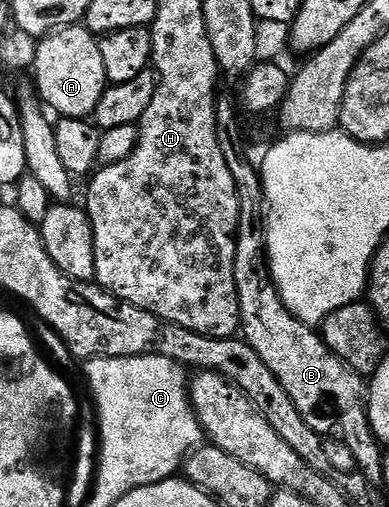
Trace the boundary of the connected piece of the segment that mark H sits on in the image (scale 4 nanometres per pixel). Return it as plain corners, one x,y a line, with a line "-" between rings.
162,16
162,24
152,24
155,40
151,39
142,45
143,49
149,49
152,64
158,67
158,85
146,104
146,109
137,117
136,129
138,140
134,149
126,158
99,167
89,177
90,189
86,192
86,204
84,203
84,215
88,221
92,250
94,251
94,280
105,292
110,293
123,304
131,304
133,307
142,308
146,312
157,316
159,319
184,330
194,331
200,336
233,337
239,331
238,323
238,294
234,291
234,254
232,251
232,232
226,229
226,211
237,209
240,204
240,188
235,183
233,174
229,169
230,164
225,161
223,151
220,150
220,142
217,141
218,128
215,124
214,83
220,75
220,67
214,57
213,46
207,37
202,40
198,36
198,24
190,28
190,36
186,32
170,32
170,24
178,24
178,16

